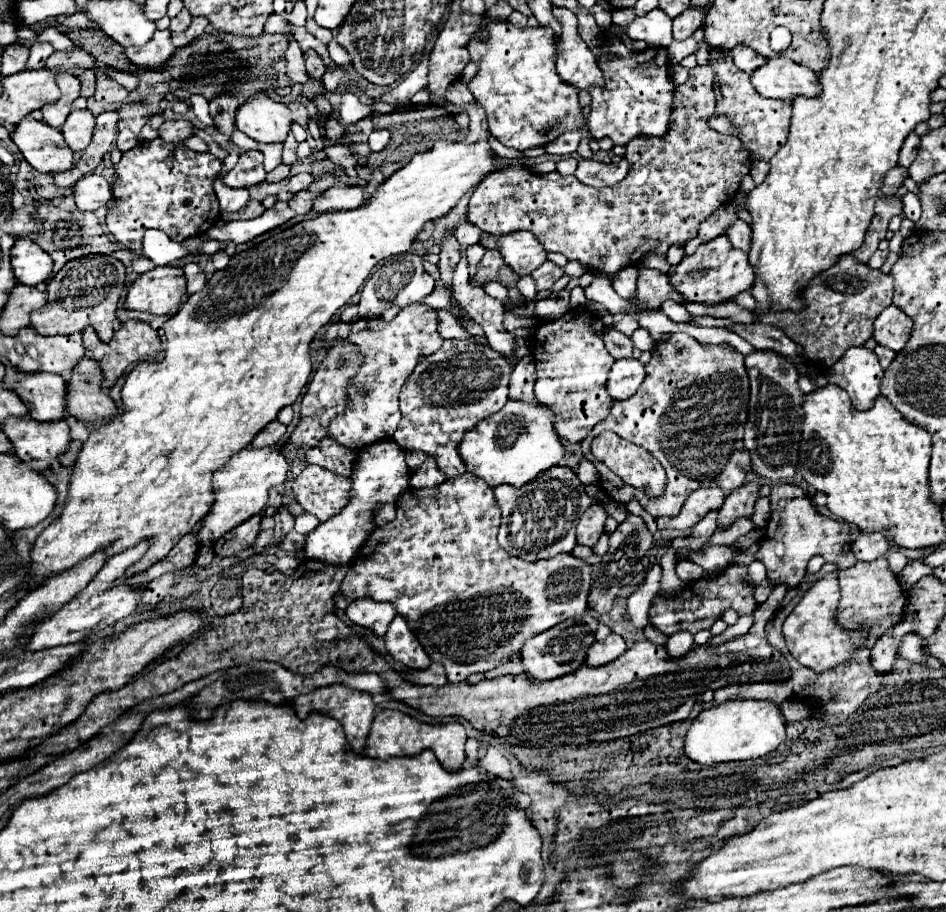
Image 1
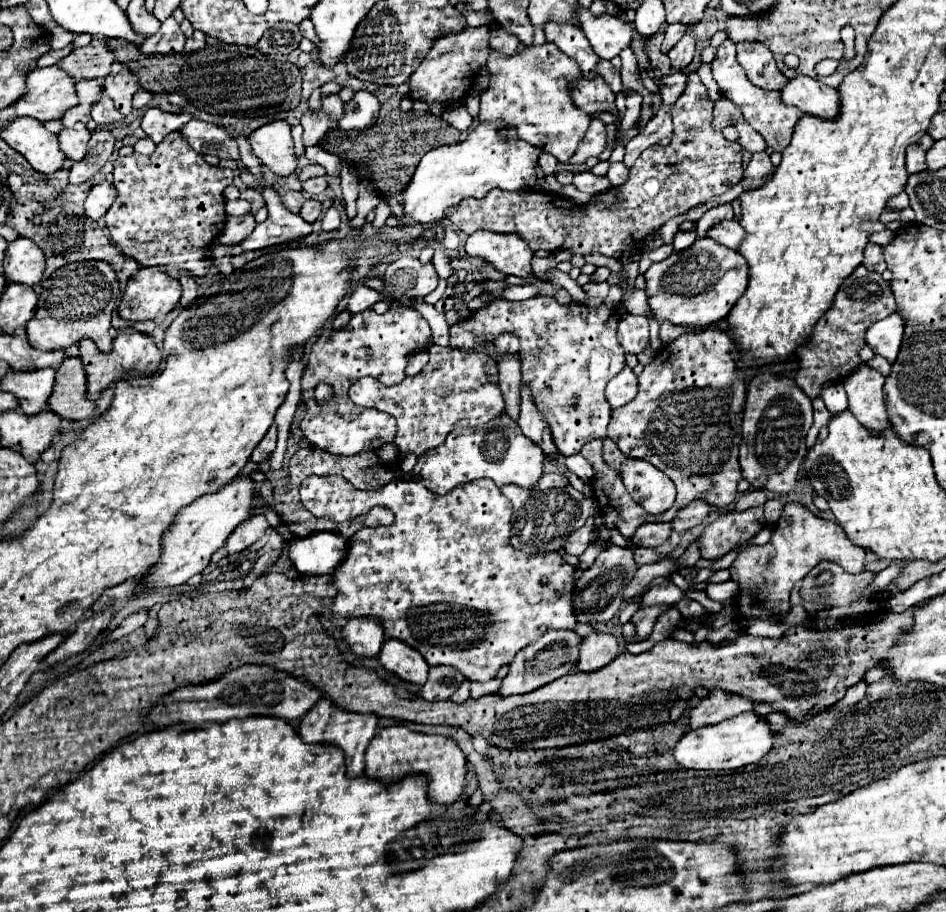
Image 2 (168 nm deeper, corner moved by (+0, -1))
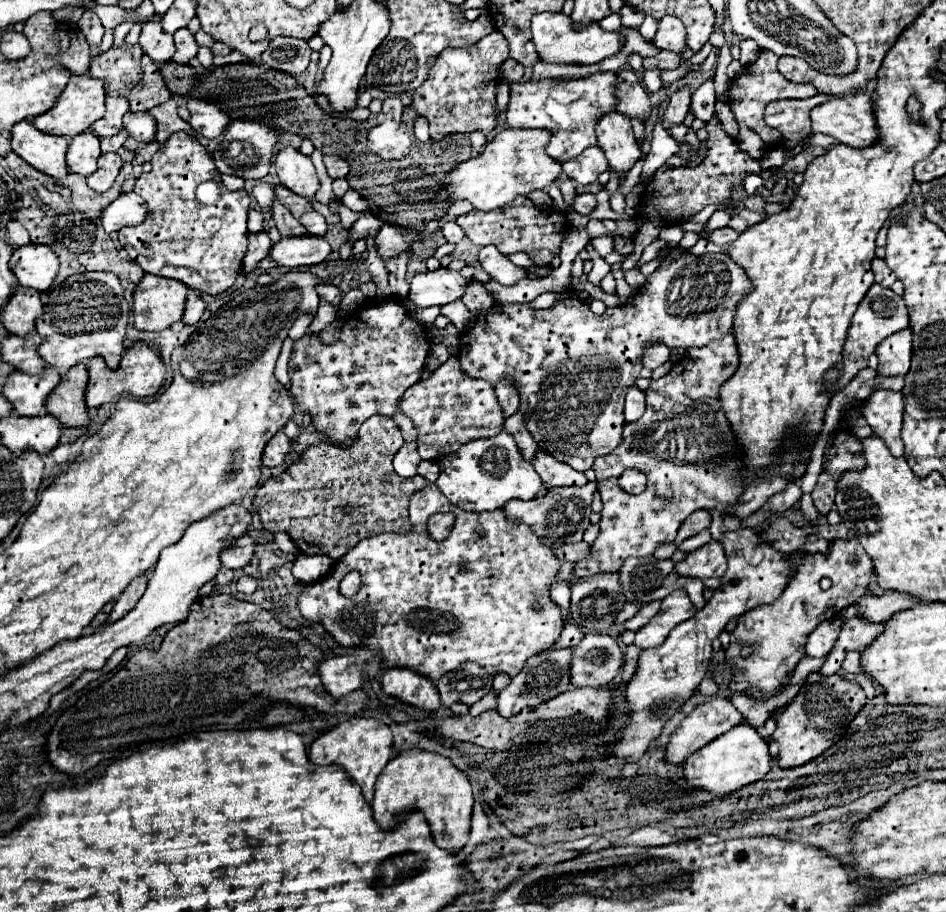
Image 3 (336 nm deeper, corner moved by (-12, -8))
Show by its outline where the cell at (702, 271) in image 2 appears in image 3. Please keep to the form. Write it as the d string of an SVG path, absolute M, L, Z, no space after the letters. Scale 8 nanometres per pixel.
M672 248L674 262L668 268L658 268L634 298L616 308L606 308L602 316L594 314L568 292L558 294L558 302L546 310L536 310L528 304L494 306L486 314L480 314L466 334L460 336L458 358L464 372L490 380L490 384L496 384L500 378L514 380L524 422L538 446L576 470L588 470L596 456L612 452L622 440L622 428L626 424L622 414L624 390L634 386L642 370L644 348L654 340L670 348L706 346L712 340L720 340L732 332L738 302L752 292L748 274L738 268L728 254L708 252L702 256L678 256L678 252L680 250Z

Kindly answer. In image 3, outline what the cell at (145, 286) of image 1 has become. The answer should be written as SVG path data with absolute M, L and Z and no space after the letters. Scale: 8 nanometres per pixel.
M144 274L134 290L134 326L148 332L158 332L172 326L184 314L186 292L188 286L178 280Z

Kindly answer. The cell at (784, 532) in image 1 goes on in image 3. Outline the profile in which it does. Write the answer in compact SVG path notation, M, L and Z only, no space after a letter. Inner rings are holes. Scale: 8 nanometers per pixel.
M856 538L850 540L832 540L830 542L830 550L826 554L820 552L792 552L788 554L788 562L796 568L792 578L788 580L784 592L772 602L772 604L758 604L752 610L748 610L746 614L742 614L738 618L738 628L734 632L734 640L730 642L730 646L726 648L726 662L728 664L736 664L736 668L740 670L740 674L732 676L730 680L730 690L732 692L748 692L754 696L772 696L778 692L778 688L782 688L788 680L788 676L792 674L792 670L796 668L798 660L804 658L804 646L806 640L810 636L810 632L824 620L834 618L840 610L848 608L850 604L854 604L858 598L868 594L868 586L874 578L874 568L872 568L872 560L870 556L864 552L862 544ZM822 578L830 578L832 586L828 590L822 590L818 586L818 582ZM742 646L750 646L752 652L750 656L742 656Z

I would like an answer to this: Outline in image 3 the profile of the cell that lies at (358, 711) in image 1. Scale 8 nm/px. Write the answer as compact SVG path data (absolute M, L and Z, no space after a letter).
M352 716L336 724L334 728L320 734L310 746L310 760L314 764L338 764L342 766L348 776L362 788L362 794L368 802L374 796L374 782L376 776L390 760L392 748L392 730L384 722L369 716Z

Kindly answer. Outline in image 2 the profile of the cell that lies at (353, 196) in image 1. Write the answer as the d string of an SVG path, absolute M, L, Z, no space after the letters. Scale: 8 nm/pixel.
M308 199L308 201L302 205L302 209L300 209L300 213L298 213L298 215L300 215L300 217L304 217L304 221L314 223L314 221L318 221L318 219L322 217L322 207L320 207L320 203L318 203L318 201Z

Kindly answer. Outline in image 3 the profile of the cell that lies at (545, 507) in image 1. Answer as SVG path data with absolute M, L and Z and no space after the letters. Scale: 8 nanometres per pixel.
M590 482L582 488L578 486L562 486L562 488L552 488L548 490L544 496L532 498L532 500L510 500L504 510L508 512L508 516L512 520L522 520L524 524L528 524L532 528L532 532L536 532L538 538L542 538L542 542L548 548L558 548L564 544L576 544L582 540L584 530L590 526L590 502L592 502L592 494L596 490L596 484Z

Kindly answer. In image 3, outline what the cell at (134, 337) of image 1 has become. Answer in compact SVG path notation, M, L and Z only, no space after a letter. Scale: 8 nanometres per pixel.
M134 342L134 346L130 346L124 352L122 362L116 370L108 370L102 356L94 356L88 362L88 370L90 370L90 380L88 380L88 390L86 390L86 406L88 408L102 406L122 394L130 394L136 398L154 396L154 394L158 394L158 390L162 388L162 384L166 380L166 366L164 366L160 354L152 352L146 342Z

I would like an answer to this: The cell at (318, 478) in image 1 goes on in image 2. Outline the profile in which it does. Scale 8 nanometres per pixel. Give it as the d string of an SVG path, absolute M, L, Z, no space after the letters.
M406 473L396 475L382 491L356 489L344 477L314 477L312 475L302 483L300 497L302 497L302 505L312 515L324 517L324 519L330 519L330 521L350 521L356 516L364 515L374 505L384 504L394 511L394 523L392 525L374 527L374 529L364 527L358 533L354 533L354 537L348 541L348 553L344 555L344 561L332 573L332 583L340 589L340 593L330 603L330 611L336 617L346 617L346 619L352 619L352 617L378 617L382 621L382 627L384 627L384 639L404 641L412 649L420 651L428 665L452 665L452 667L460 669L470 681L490 681L490 679L494 679L494 675L498 673L498 669L502 665L508 665L520 649L524 649L530 643L536 643L546 631L550 631L550 629L572 629L572 625L576 625L576 617L574 617L574 611L572 611L574 567L568 565L556 551L550 551L550 553L522 553L522 551L518 551L518 549L514 549L510 545L510 537L512 537L512 503L488 479L458 485L448 495L436 495L436 493L430 493L420 481L412 479L410 475L406 479Z

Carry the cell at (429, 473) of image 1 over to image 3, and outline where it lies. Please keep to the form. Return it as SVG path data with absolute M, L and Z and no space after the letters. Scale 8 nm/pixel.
M500 432L492 438L476 438L460 446L458 452L444 456L440 462L440 476L434 482L440 492L458 508L484 512L502 508L508 500L530 500L540 494L542 478L532 464L522 456L516 440L508 432Z

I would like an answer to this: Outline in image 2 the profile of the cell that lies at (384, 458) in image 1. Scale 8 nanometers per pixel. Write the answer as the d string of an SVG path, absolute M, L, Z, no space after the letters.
M316 533L288 543L288 559L300 575L332 573L346 555L346 539L338 533Z

